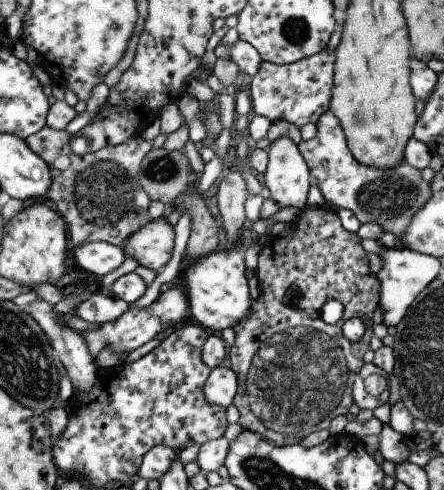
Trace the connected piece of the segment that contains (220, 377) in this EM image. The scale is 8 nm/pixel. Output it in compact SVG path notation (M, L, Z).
M216 367L206 379L203 393L210 404L223 406L225 409L233 404L234 397L238 392L236 374L231 368Z

